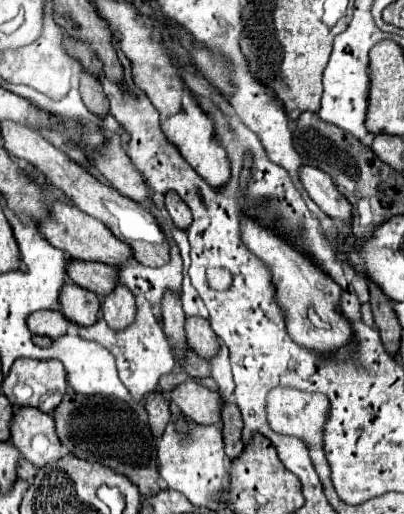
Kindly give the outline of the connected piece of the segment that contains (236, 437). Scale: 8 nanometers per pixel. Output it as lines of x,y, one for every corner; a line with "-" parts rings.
224,403
222,409
222,435
224,435
224,445
226,445
226,455
228,459
238,459
238,455
242,455
244,451
244,443
242,443
242,415
236,409
236,405

